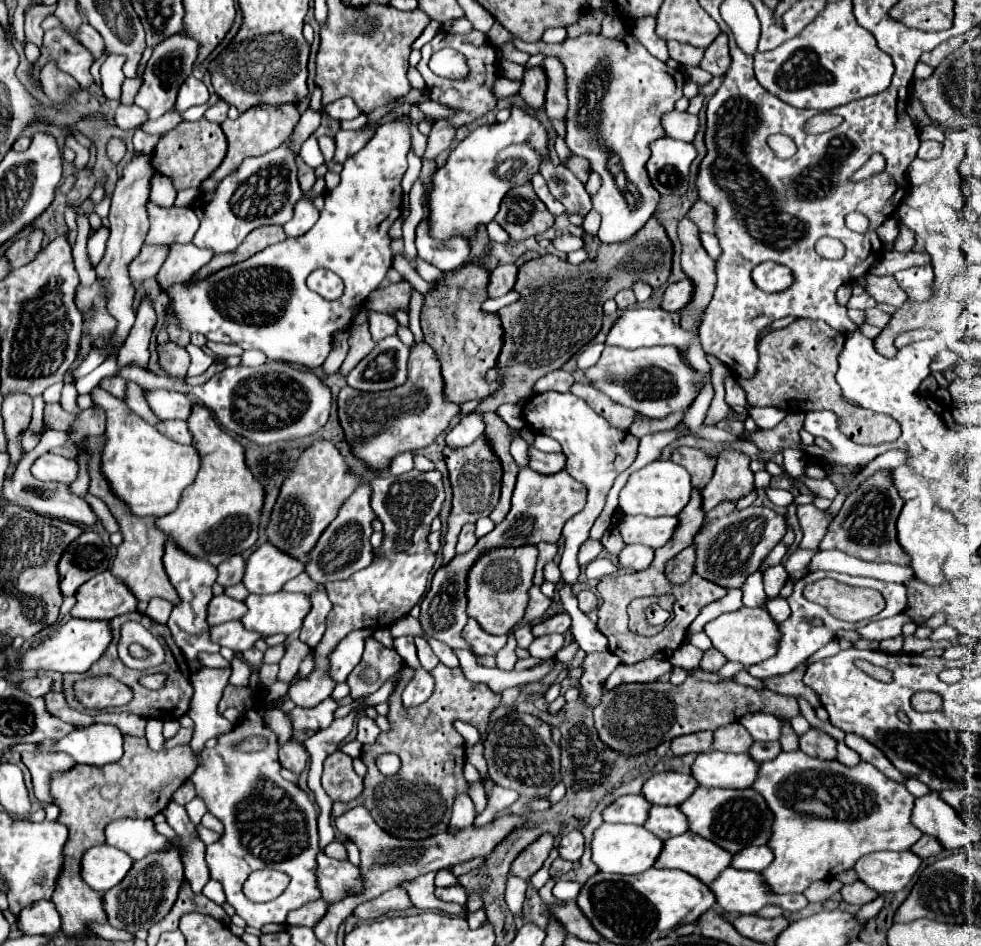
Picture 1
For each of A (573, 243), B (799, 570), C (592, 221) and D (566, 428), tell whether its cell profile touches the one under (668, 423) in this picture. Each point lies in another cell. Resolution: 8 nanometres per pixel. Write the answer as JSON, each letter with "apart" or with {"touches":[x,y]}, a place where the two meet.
{"A":"apart","B":"apart","C":"apart","D":{"touches":[633,435]}}

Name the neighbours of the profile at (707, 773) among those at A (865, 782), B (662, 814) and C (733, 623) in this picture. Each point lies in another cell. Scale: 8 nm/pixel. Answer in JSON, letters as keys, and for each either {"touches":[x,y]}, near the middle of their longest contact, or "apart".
{"A":{"touches":[756,775]},"B":"apart","C":"apart"}

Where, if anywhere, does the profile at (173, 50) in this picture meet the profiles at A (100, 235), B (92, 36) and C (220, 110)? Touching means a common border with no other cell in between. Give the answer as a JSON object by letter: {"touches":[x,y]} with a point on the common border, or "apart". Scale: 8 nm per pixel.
{"A":"apart","B":"apart","C":"apart"}

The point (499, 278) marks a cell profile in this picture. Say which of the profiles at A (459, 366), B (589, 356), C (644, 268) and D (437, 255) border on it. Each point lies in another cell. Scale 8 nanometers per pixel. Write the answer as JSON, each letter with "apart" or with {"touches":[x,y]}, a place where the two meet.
{"A":{"touches":[487,285]},"B":"apart","C":{"touches":[515,279]},"D":"apart"}

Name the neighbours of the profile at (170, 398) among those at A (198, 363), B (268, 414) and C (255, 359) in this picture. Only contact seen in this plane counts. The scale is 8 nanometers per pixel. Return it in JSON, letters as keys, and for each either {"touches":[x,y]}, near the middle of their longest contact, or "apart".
{"A":"apart","B":{"touches":[171,390]},"C":"apart"}

